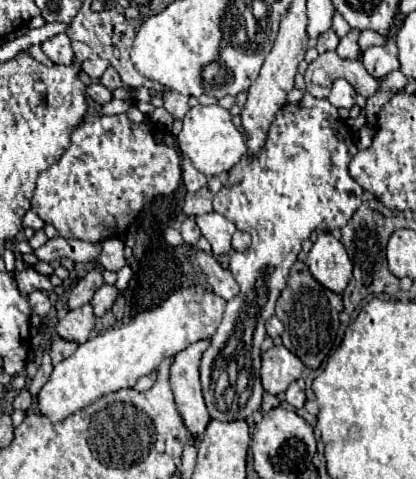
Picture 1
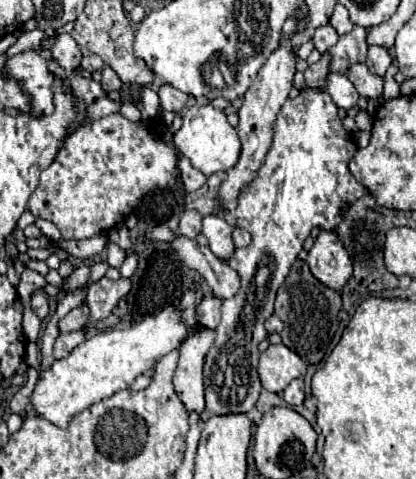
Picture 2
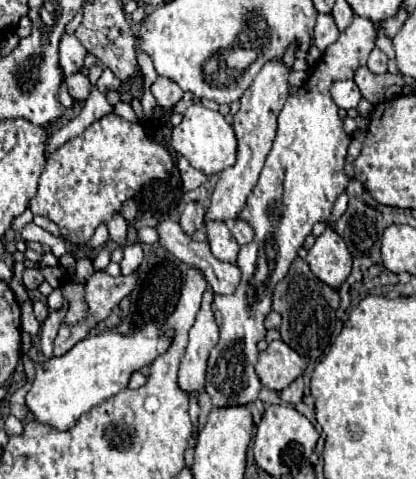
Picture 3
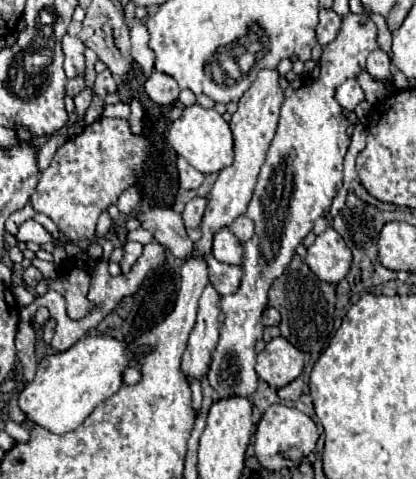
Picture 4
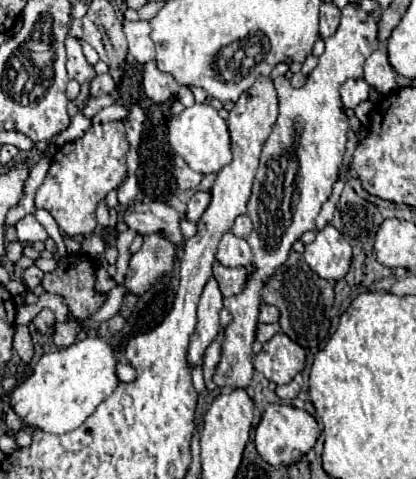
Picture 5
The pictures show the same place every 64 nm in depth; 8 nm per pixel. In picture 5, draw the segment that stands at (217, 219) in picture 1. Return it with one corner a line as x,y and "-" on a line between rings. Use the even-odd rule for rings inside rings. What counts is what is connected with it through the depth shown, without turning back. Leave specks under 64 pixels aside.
232,232
224,234
220,244
218,244
218,252
216,252
216,260
222,266
228,268
238,268
238,266
250,266
252,262
252,252
250,246
246,244
244,238
234,236

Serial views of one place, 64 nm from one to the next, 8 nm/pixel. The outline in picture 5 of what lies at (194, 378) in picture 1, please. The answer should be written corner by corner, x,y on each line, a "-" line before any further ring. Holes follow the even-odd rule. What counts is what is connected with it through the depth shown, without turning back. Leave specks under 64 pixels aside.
212,276
204,286
204,292
198,304
198,324
188,346
190,366
202,364
204,350
216,340
216,334
220,330
220,322
218,322
220,310
222,310
222,292
218,288
218,282

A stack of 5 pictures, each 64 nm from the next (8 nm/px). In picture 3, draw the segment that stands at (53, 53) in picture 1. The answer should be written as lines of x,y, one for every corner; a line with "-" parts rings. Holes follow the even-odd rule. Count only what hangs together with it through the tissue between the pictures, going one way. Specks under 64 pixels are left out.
72,34
62,36
62,40
60,40
60,66
66,76
82,70
86,54
88,54
86,48
78,42
76,36
72,36

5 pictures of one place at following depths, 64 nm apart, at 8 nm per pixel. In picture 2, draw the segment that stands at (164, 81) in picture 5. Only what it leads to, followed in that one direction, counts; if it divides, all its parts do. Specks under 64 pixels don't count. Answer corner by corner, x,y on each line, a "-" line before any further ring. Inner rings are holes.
162,84
158,88
158,96
160,96
162,108
168,110
168,112
180,112
186,106
186,102
188,102
188,96
184,92
176,90
170,84

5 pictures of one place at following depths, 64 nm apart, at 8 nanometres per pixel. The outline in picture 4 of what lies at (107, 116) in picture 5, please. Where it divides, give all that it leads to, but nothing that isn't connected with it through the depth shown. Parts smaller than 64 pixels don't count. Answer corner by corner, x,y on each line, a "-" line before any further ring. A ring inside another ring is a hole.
114,104
114,106
106,106
102,110
102,116
108,116
108,118
128,118
130,116
130,106
128,104

